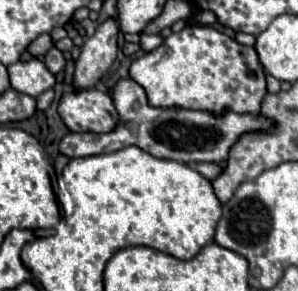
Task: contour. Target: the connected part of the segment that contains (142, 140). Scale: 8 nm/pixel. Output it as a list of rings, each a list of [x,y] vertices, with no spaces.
[[[132,79],[118,81],[112,93],[112,99],[120,113],[118,127],[110,133],[68,133],[60,141],[60,153],[74,159],[74,157],[112,153],[112,151],[118,151],[130,145],[138,145],[142,151],[154,157],[162,157],[162,159],[174,159],[182,163],[198,163],[198,161],[220,163],[220,161],[226,161],[228,149],[236,143],[236,139],[244,131],[272,129],[272,121],[260,115],[246,117],[246,115],[226,113],[224,117],[214,117],[206,111],[190,111],[190,109],[176,109],[176,107],[170,107],[170,109],[150,107],[144,89]]]

